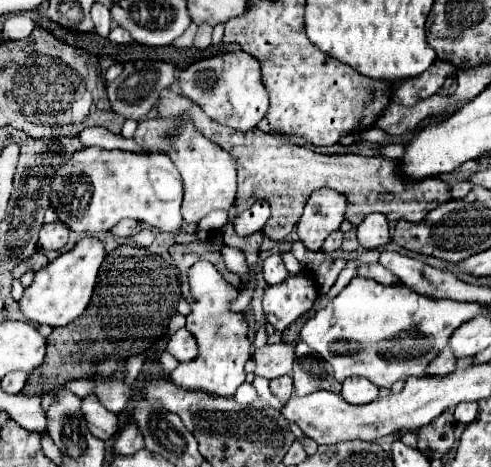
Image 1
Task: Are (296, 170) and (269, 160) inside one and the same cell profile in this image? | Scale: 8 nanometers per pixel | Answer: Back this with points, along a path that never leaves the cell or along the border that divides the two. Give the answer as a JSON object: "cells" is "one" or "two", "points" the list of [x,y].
{"cells":"one","points":[[282,172]]}

